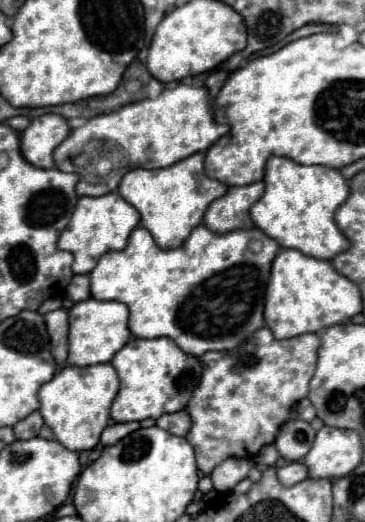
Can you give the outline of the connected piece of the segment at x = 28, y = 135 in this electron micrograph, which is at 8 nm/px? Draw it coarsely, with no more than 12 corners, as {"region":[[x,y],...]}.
{"region":[[55,113],[33,119],[21,133],[23,157],[49,169],[53,151],[69,135]]}

